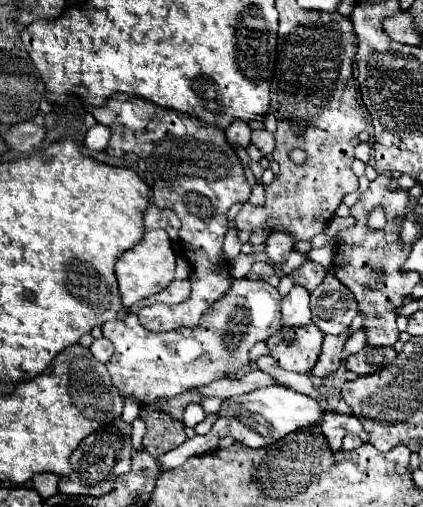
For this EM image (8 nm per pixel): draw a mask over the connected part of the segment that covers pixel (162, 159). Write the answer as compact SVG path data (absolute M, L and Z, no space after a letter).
M115 93L101 107L85 105L85 109L97 119L97 123L113 129L107 145L109 155L121 157L125 153L137 153L141 159L149 161L149 171L155 181L153 203L157 207L173 209L181 219L179 239L183 243L185 257L193 267L189 277L193 291L191 299L175 307L143 307L139 311L139 321L151 331L171 331L197 325L207 305L211 305L213 299L219 299L233 281L223 259L223 237L227 233L229 207L233 203L245 203L251 195L251 185L245 179L241 159L229 145L221 127L203 123L201 119L181 111L159 107L145 99Z

